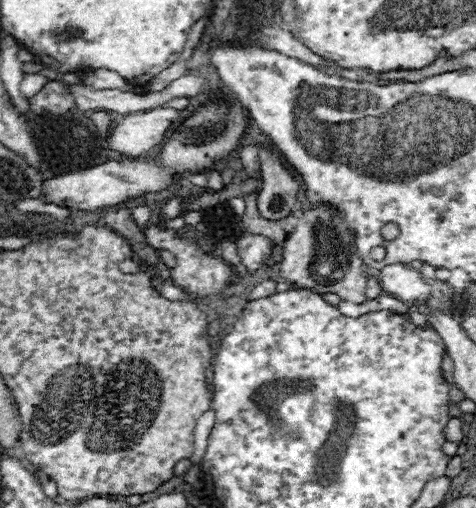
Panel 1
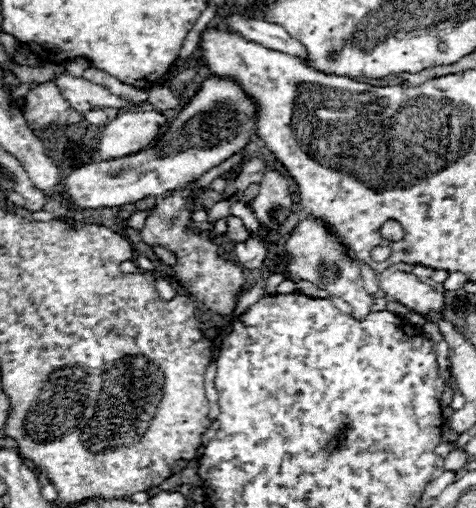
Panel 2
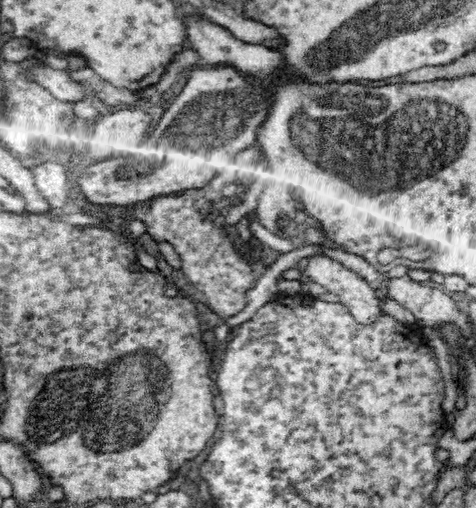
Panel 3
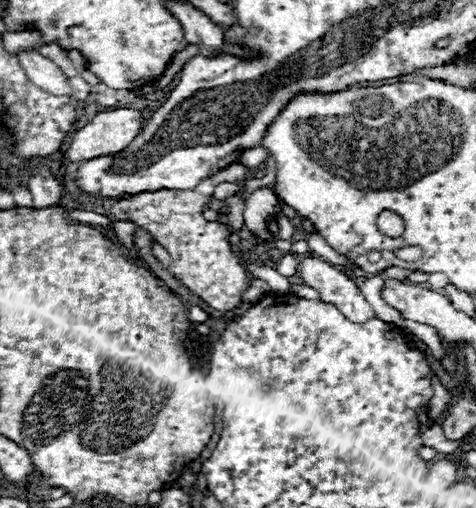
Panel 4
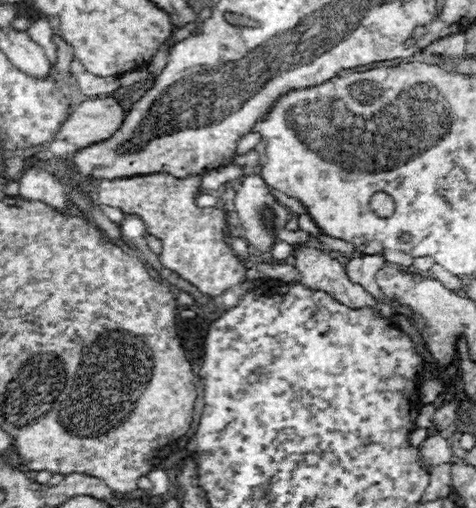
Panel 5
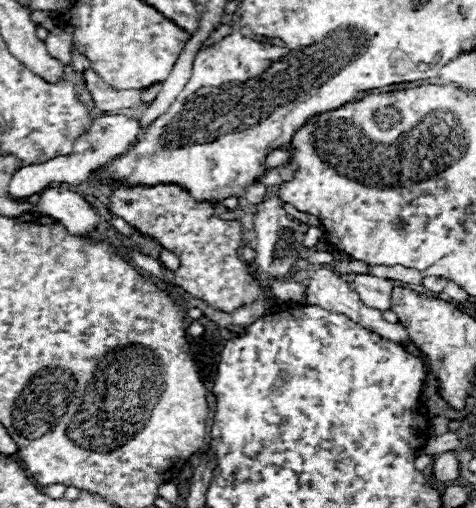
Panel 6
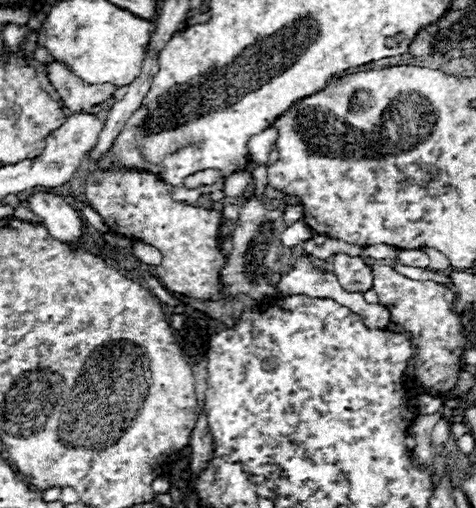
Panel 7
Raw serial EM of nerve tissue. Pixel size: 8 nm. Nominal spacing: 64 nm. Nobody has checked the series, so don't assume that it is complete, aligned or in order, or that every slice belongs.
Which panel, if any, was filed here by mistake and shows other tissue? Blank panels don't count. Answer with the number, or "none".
none

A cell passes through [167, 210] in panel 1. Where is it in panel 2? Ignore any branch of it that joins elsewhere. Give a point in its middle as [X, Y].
[201, 269]

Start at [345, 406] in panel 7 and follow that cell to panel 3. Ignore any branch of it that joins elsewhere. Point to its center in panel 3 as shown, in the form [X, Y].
[326, 463]

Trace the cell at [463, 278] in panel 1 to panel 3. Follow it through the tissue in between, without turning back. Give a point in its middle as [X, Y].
[453, 284]

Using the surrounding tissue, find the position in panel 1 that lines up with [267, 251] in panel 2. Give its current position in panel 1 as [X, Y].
[267, 251]

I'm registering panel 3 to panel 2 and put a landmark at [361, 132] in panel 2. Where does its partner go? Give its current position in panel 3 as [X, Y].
[356, 131]

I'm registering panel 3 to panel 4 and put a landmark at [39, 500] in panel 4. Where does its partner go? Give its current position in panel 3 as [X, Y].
[38, 499]

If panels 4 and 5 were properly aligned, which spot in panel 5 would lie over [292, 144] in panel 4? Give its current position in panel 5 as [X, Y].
[281, 128]

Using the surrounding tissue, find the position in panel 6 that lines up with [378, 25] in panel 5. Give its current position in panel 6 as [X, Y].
[397, 45]

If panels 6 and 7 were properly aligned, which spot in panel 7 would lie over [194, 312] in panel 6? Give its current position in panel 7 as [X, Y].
[178, 304]

